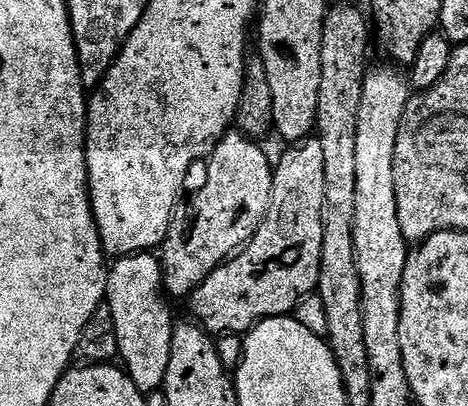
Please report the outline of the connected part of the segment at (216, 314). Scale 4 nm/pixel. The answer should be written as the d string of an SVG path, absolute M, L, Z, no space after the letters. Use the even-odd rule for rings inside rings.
M305 139L299 143L293 144L277 160L274 165L272 175L272 198L270 199L270 207L268 214L260 229L254 234L251 241L240 250L234 257L229 257L224 264L213 271L206 279L206 283L202 283L202 287L194 290L190 298L192 304L192 313L195 324L199 325L205 333L209 335L223 335L225 333L235 333L237 335L247 335L259 321L265 321L271 317L287 317L300 306L300 302L305 301L308 297L313 296L317 292L320 284L320 256L322 255L322 211L324 210L324 188L326 187L326 175L324 173L322 143L315 139Z

